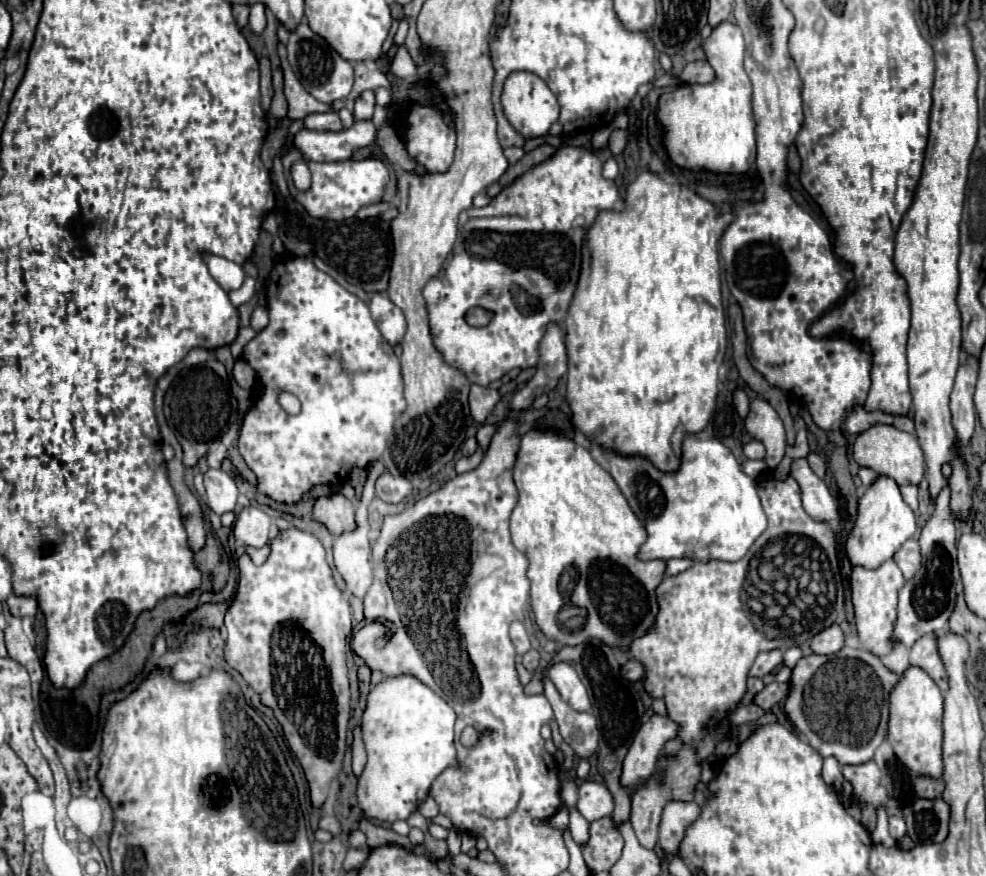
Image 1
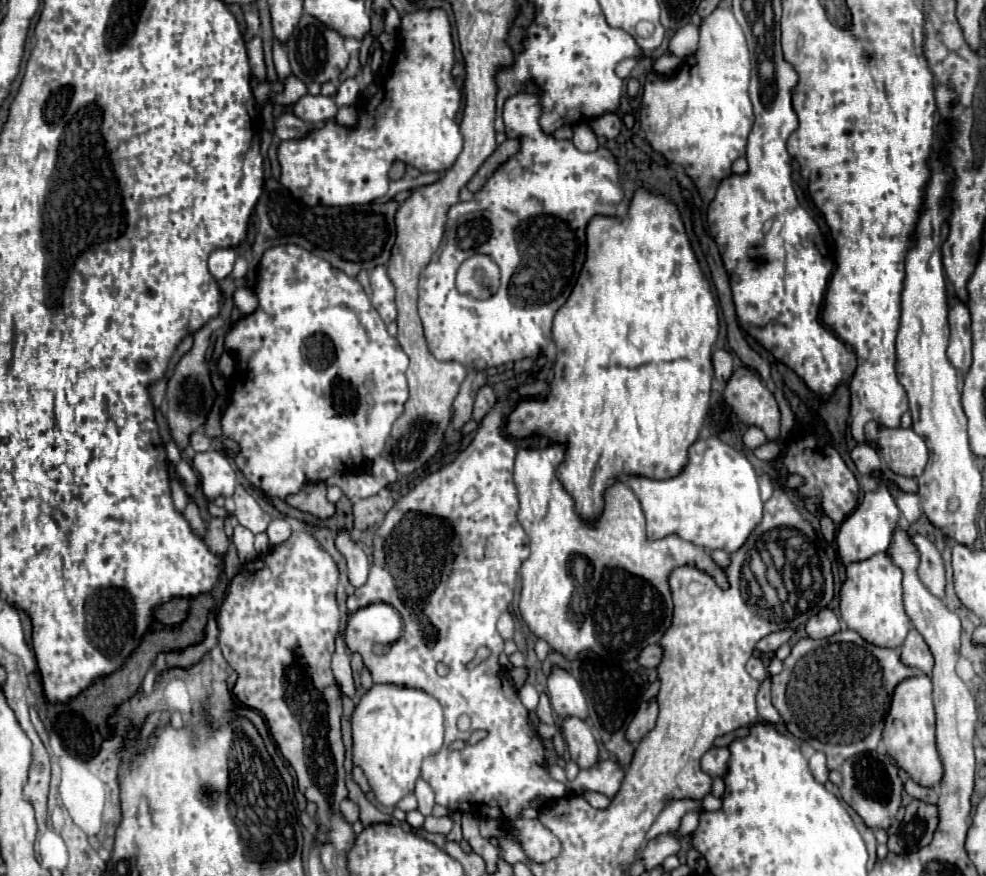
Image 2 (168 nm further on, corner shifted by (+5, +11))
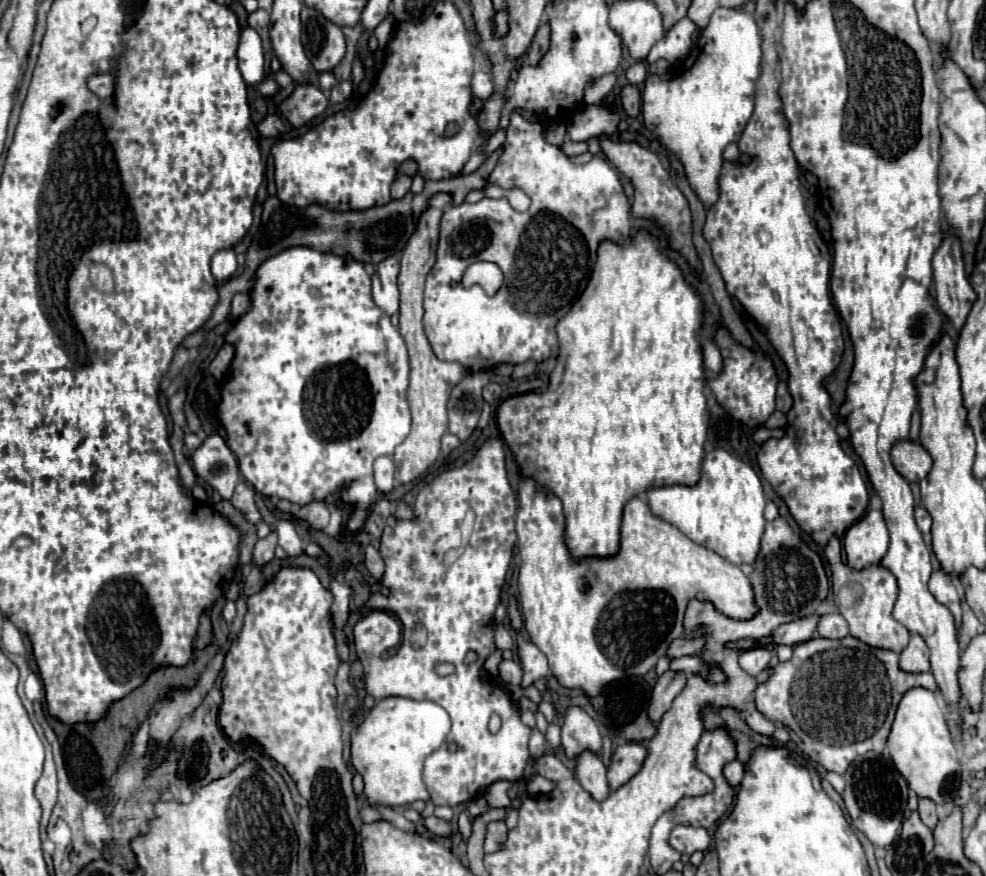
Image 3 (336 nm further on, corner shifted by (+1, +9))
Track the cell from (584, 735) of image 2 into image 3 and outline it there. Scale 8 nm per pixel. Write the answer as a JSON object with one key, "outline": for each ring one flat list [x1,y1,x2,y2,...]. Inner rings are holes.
{"outline":[[585,751,577,759,577,781,591,795,593,801,605,801,607,795,611,793,607,781,607,769,601,757,593,755,591,751]]}

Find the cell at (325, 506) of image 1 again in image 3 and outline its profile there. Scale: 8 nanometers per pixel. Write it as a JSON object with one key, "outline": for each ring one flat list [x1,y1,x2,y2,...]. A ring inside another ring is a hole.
{"outline":[[279,501,277,509,285,511,285,513,291,513,297,519,307,521,317,531,323,531,327,527,327,523,329,523,329,509,327,509,327,505,323,501,313,501,313,503,305,505,305,507,293,505,289,501]]}

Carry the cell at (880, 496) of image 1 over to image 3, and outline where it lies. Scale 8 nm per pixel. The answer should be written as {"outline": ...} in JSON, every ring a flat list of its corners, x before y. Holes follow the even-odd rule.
{"outline":[[869,509,863,519,851,525,845,533,847,565,853,569,865,569,883,559,889,547,889,535,881,511]]}

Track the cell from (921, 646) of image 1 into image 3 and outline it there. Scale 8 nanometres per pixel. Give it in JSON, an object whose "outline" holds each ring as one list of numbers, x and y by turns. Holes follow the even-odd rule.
{"outline":[[911,635,909,645,901,651,899,667,907,673,929,671,929,649,921,639,921,635]]}

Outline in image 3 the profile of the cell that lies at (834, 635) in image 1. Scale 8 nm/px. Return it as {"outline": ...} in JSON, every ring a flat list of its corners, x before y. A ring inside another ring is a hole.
{"outline":[[831,613,831,615,821,617,817,633,819,637,827,637,827,639,843,639,849,635,849,627,847,627,847,621,839,613]]}

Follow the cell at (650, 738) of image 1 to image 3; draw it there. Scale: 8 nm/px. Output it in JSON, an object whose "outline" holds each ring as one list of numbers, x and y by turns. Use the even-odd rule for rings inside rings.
{"outline":[[665,671,655,687,653,687,653,697,651,697,651,705,649,705,649,717,651,721,659,723,661,717,667,713,667,709,671,707,673,699,685,689,685,673,683,671]]}

